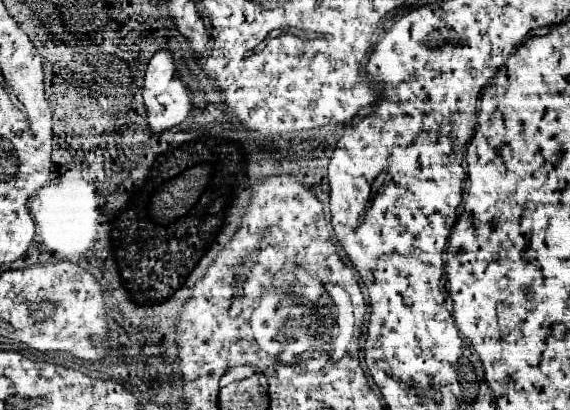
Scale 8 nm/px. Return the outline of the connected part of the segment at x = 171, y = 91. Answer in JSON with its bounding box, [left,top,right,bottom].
[143,51,191,133]

